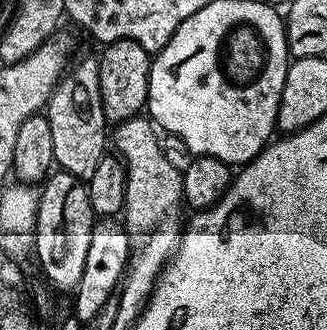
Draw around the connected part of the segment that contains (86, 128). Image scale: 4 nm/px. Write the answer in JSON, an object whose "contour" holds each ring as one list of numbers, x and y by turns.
{"contour":[[95,57,77,59,68,66,63,78,55,86,45,114,49,130,53,133,53,157,58,170,68,171,86,181,93,177,97,165,108,154,109,124,101,101,99,60]]}

